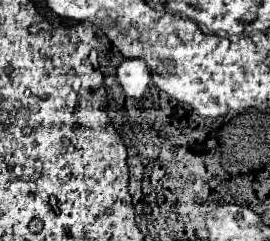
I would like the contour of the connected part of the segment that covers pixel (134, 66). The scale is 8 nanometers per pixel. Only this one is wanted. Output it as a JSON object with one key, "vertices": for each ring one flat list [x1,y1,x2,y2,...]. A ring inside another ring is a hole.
{"vertices":[[125,60,117,66,115,76,127,96,141,98,147,90,151,72,143,60]]}

